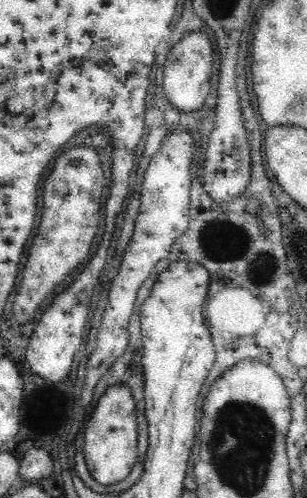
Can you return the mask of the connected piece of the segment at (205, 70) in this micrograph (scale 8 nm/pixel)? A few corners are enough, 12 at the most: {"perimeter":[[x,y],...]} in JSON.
{"perimeter":[[205,32],[183,36],[165,60],[177,114],[200,110],[211,90]]}

